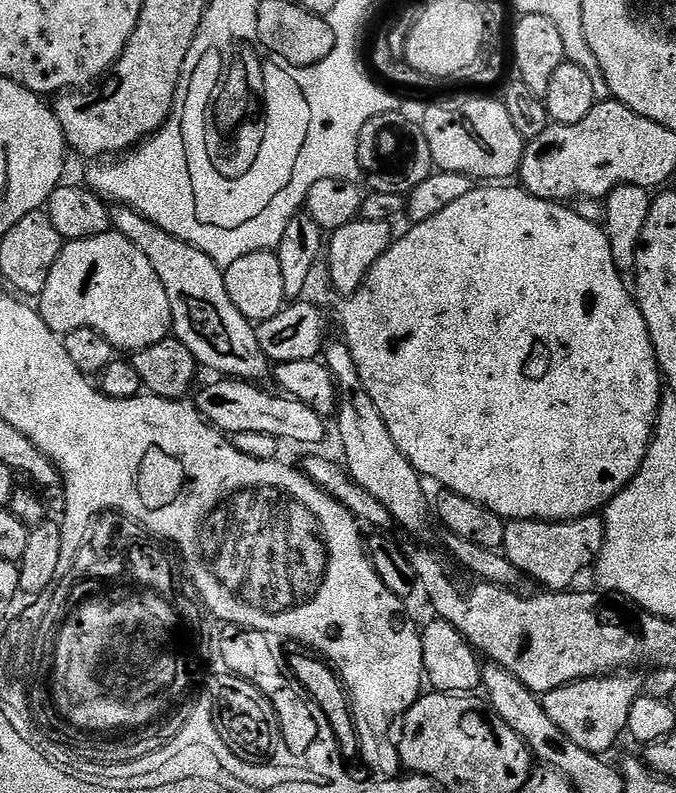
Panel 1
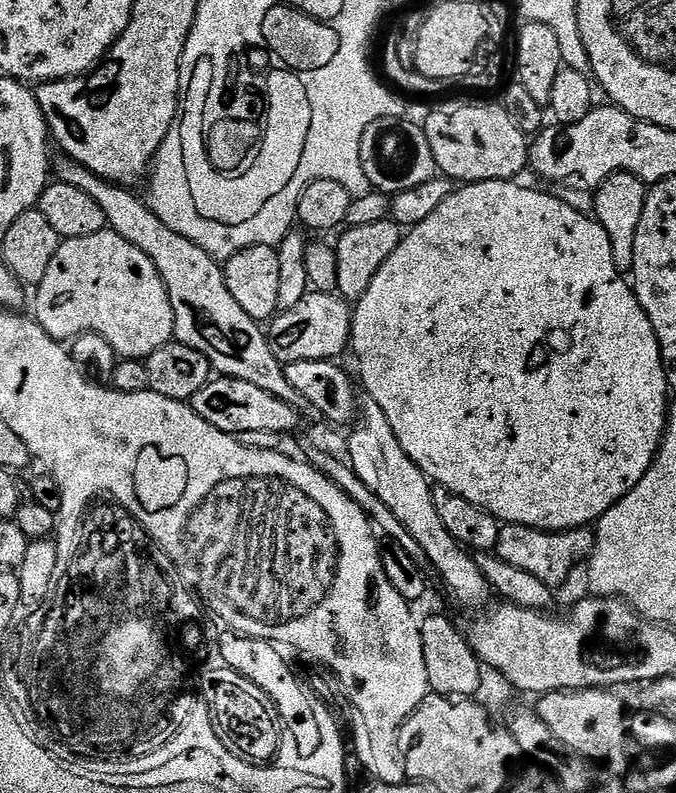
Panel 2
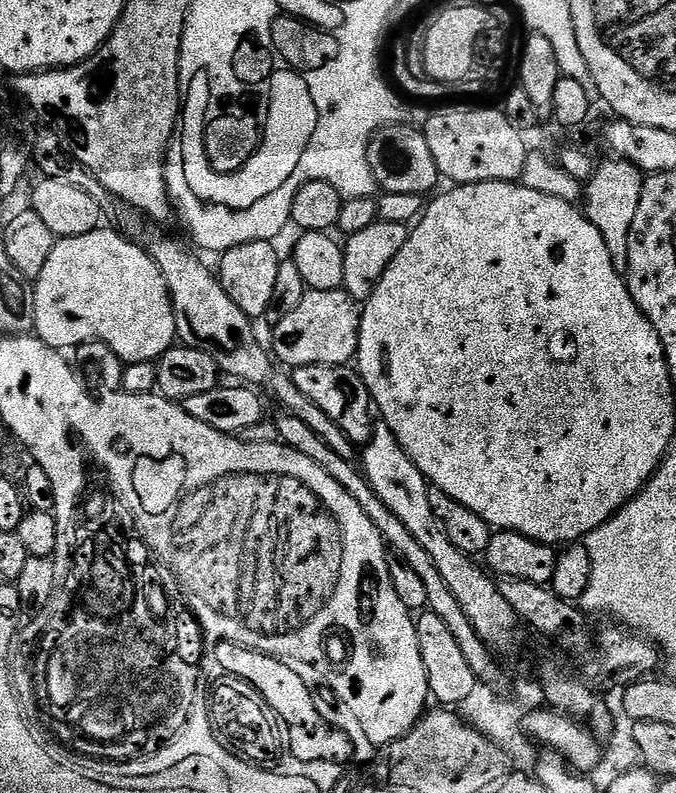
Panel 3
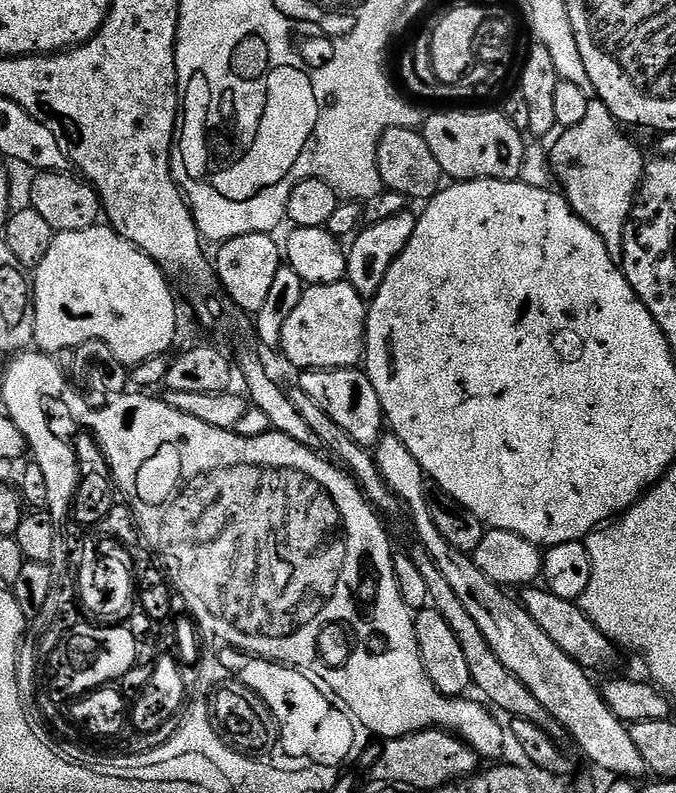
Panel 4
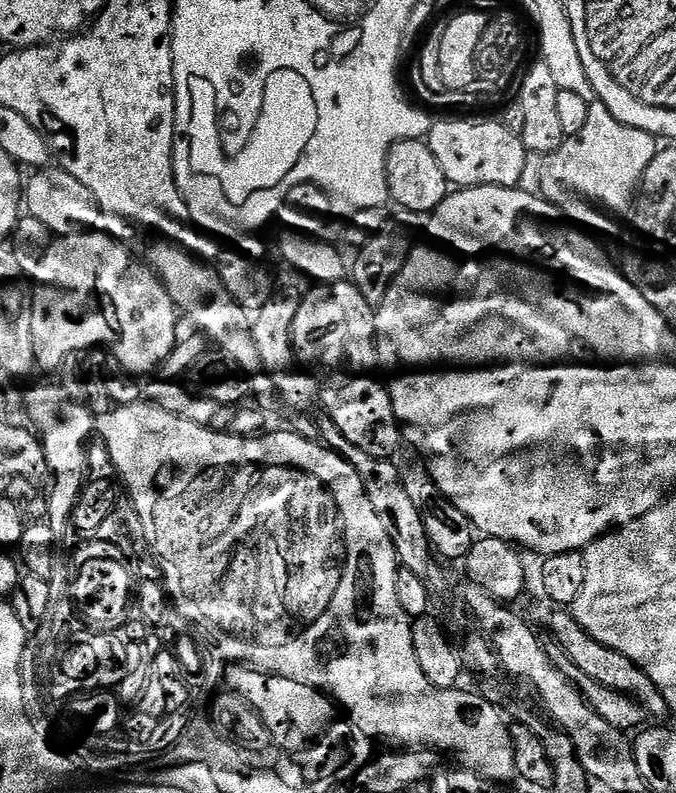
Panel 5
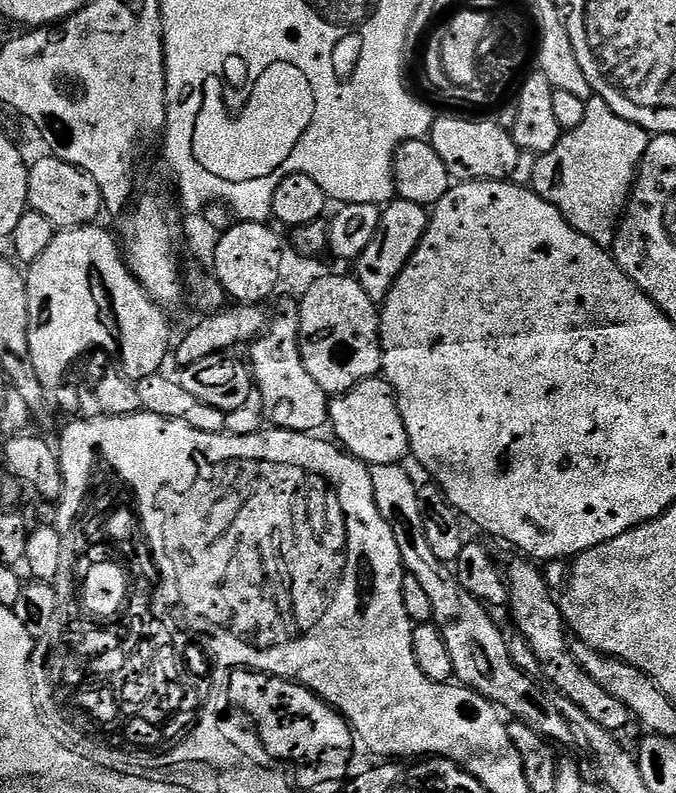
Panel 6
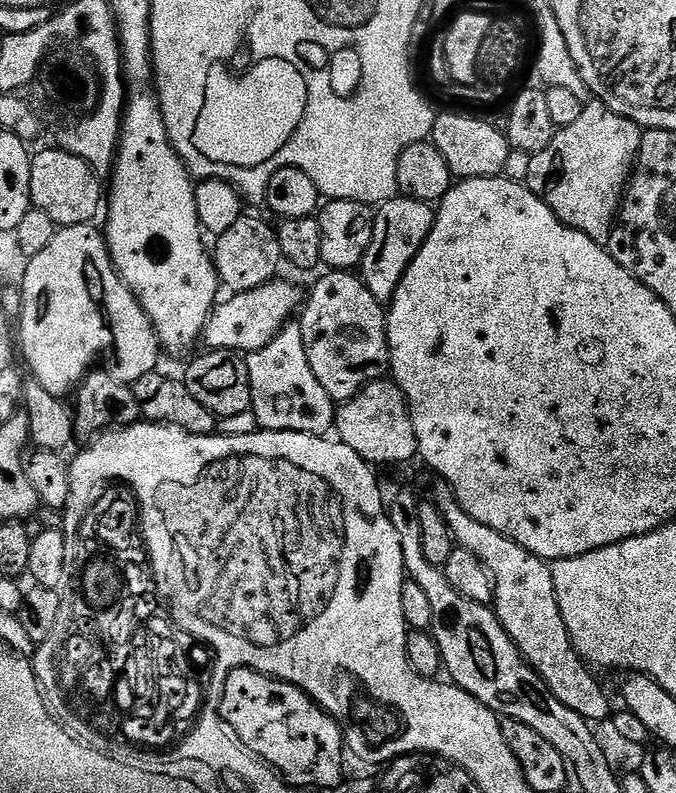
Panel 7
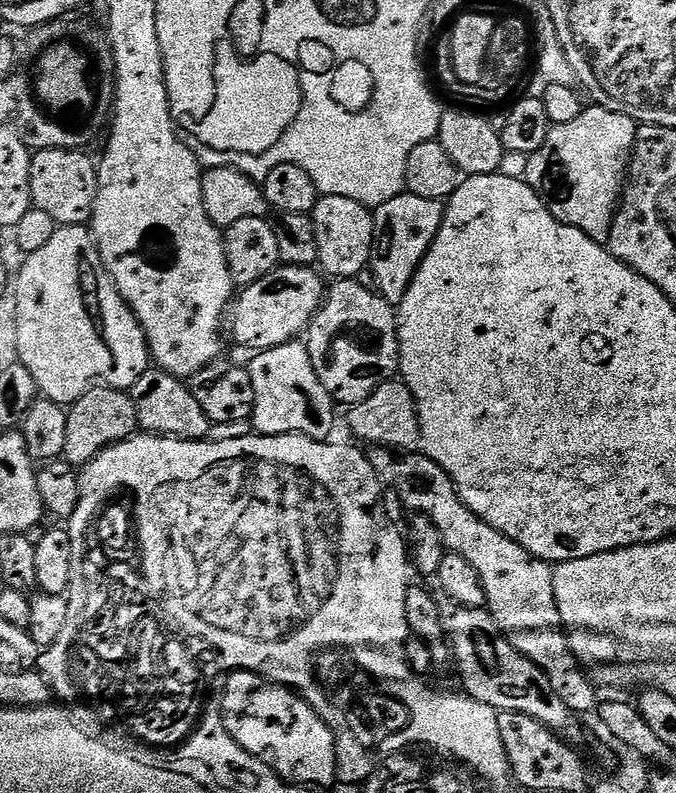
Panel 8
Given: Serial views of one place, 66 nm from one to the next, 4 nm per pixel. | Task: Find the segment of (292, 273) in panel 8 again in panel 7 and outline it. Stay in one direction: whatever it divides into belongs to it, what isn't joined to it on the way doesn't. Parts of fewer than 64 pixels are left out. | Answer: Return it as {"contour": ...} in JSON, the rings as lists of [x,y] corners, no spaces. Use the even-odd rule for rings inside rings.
{"contour":[[[277,278],[252,291],[237,292],[227,297],[226,302],[221,301],[208,318],[207,326],[202,337],[203,347],[208,350],[221,352],[234,352],[247,354],[262,350],[267,344],[280,333],[301,307],[304,300],[303,291],[283,280]]]}

